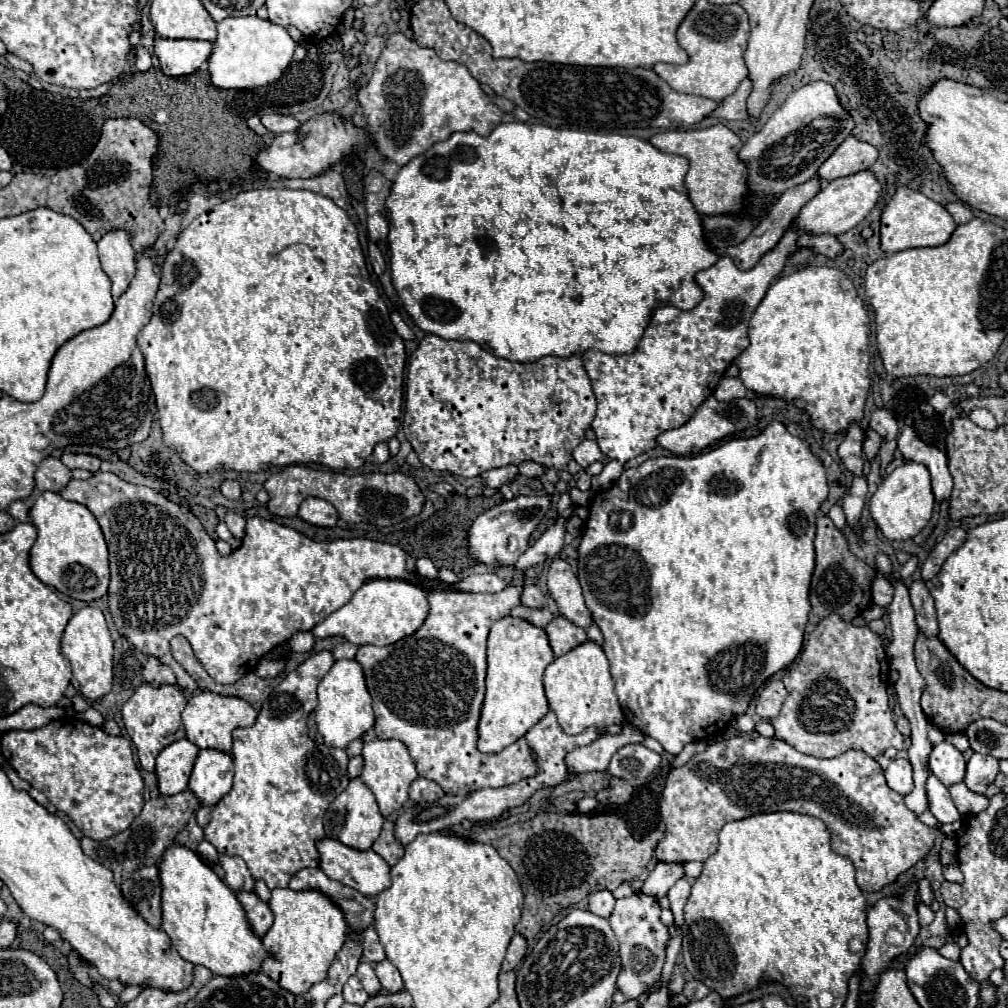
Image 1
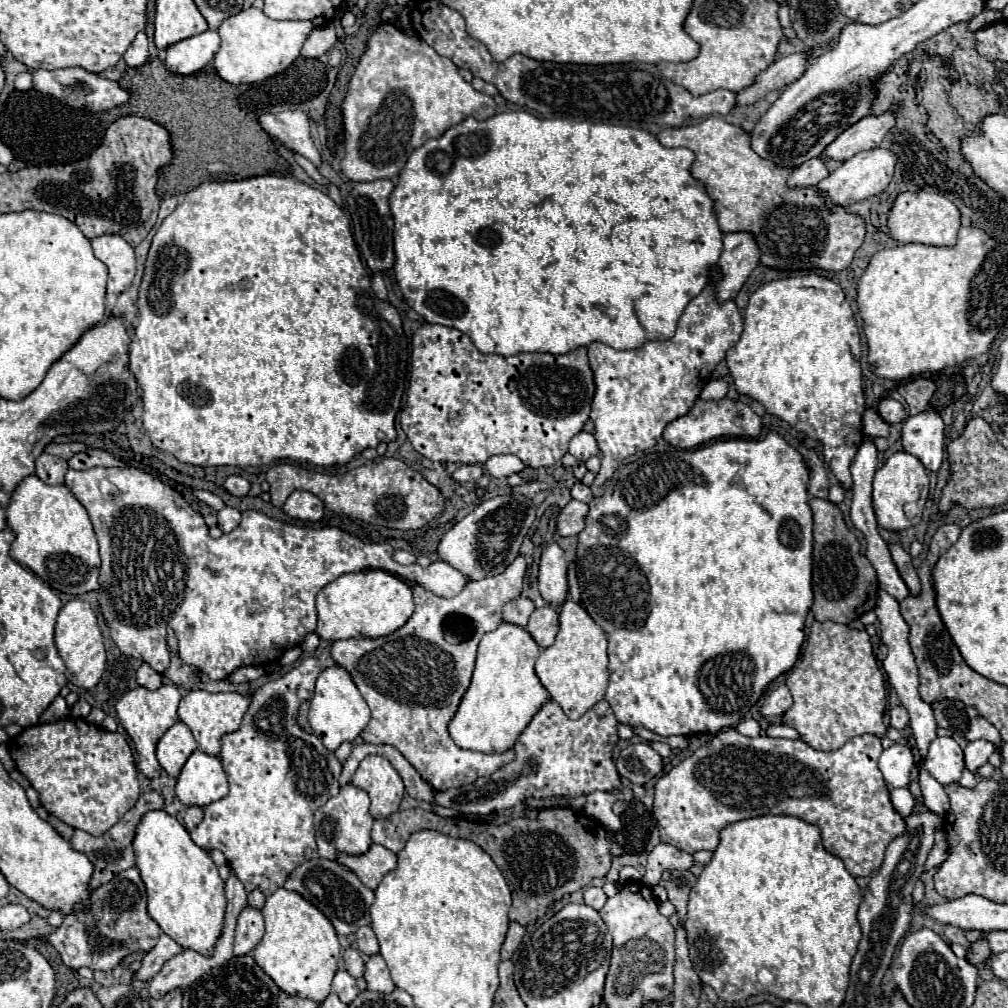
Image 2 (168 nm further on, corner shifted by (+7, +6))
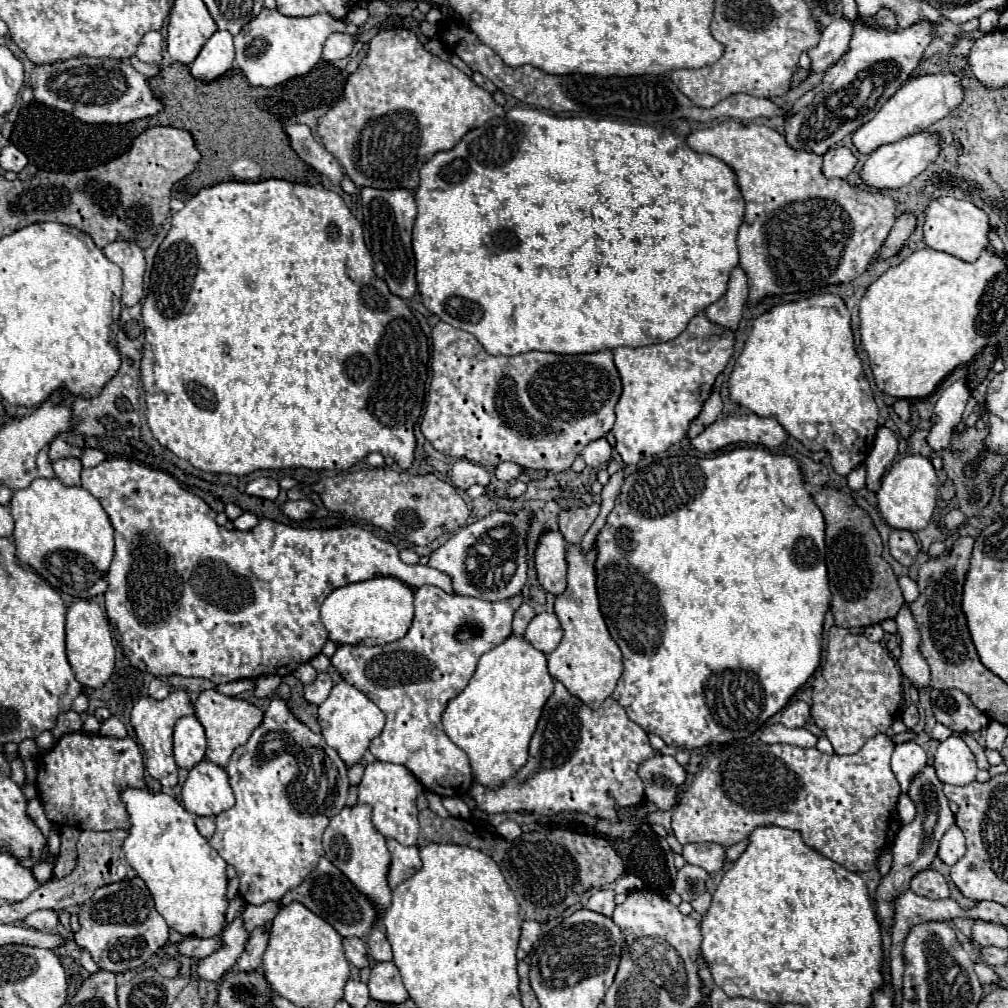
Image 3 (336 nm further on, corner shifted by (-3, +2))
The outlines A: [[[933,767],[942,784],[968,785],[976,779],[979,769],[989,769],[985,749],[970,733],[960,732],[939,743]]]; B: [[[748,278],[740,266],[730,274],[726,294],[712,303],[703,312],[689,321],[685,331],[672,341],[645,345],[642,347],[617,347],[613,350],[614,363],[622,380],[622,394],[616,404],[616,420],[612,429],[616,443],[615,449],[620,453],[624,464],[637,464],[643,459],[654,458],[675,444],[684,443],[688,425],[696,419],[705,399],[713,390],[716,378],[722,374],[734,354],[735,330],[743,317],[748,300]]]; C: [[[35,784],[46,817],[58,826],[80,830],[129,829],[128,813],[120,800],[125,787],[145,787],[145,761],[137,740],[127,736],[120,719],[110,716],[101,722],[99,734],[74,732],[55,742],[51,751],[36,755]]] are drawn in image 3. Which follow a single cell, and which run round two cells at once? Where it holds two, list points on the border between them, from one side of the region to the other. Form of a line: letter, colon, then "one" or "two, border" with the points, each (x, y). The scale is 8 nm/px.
A: two, border (959, 734), (970, 751), (979, 768)
B: two, border (703, 312), (711, 322), (729, 328), (734, 332)
C: two, border (99, 735), (114, 736), (116, 738), (126, 736)

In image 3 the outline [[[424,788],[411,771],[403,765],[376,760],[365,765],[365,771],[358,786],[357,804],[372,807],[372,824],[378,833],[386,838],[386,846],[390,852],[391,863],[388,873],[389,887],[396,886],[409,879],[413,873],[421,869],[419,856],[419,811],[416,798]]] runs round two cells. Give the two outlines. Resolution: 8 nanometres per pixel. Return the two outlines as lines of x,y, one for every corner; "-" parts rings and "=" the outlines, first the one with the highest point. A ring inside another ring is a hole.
376,760
365,765
365,771
358,786
357,804
372,807
372,824
386,840
395,839
402,846
417,846
419,811
416,798
423,790
422,783
403,765
=
387,839
386,846
391,856
388,884
393,890
420,870
422,861
419,856
419,846
402,846
395,839

